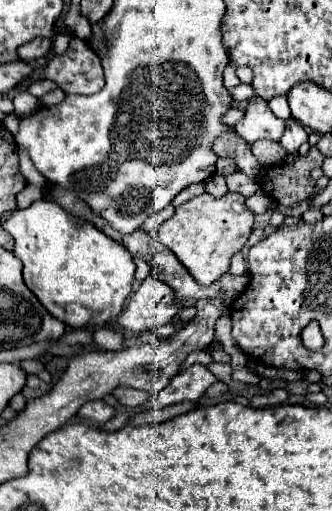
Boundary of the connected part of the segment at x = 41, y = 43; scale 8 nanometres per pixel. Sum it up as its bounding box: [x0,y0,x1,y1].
[18,39,50,61]

